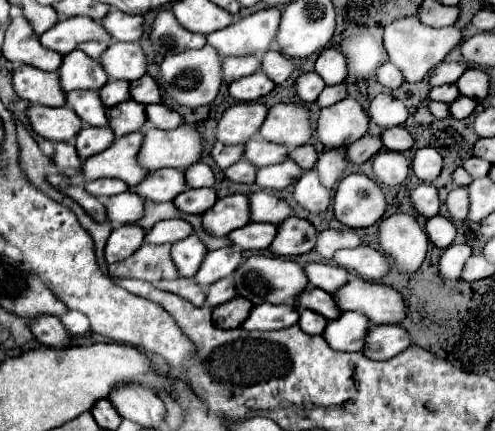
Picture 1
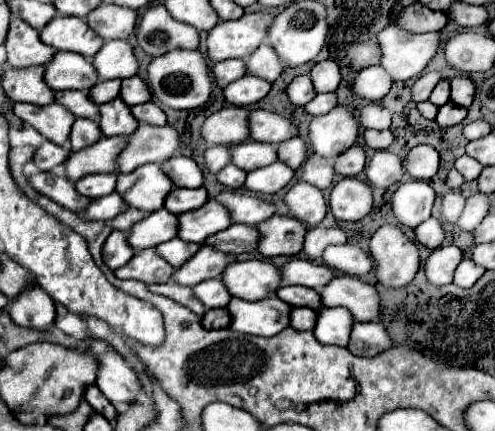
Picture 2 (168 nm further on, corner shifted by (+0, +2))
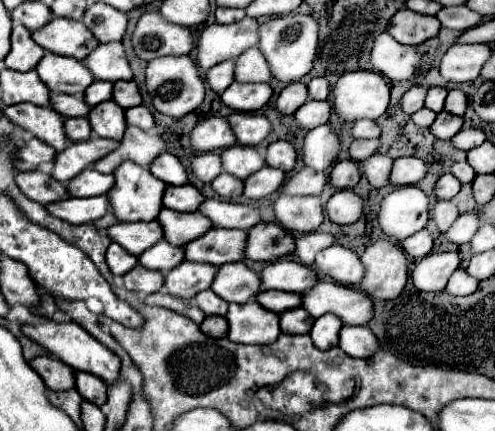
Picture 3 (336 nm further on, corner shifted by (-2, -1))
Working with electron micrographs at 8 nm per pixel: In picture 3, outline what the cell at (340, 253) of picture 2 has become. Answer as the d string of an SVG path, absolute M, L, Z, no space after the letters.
M332 244L326 250L318 252L316 268L346 286L358 284L366 272L360 258L352 250L340 246L340 244Z

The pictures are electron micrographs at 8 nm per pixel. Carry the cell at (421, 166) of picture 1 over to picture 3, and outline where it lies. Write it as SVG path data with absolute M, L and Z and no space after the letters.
M410 156L410 158L398 158L394 160L394 168L390 174L390 184L394 186L408 186L416 184L426 176L426 162L422 158Z

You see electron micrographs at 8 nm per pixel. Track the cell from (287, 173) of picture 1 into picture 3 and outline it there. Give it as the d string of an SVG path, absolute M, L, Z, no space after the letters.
M264 166L262 170L258 170L256 174L252 174L244 180L244 196L252 198L252 200L266 198L272 192L276 192L284 184L284 180L286 180L286 174L282 170Z

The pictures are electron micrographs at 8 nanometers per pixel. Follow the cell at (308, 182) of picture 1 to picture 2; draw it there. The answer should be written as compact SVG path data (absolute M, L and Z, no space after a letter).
M304 181L294 183L286 191L284 203L290 209L292 217L296 217L304 225L312 225L312 227L324 219L326 209L328 209L326 201L322 197L322 191L312 187L310 183L304 183Z

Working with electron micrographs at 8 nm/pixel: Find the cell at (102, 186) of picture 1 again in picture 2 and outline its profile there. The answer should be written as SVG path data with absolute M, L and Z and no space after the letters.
M116 173L86 175L84 179L76 181L76 189L80 191L80 195L88 195L90 199L110 195L114 191L114 187L116 187Z

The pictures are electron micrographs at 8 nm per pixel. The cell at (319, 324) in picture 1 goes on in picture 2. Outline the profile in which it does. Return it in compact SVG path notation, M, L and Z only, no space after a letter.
M292 307L292 323L296 331L312 331L316 325L316 311L310 307Z

